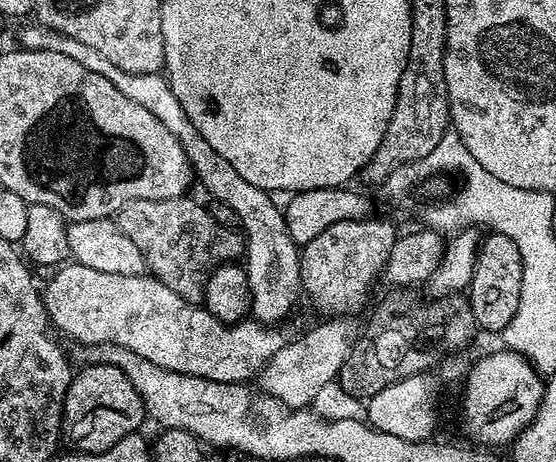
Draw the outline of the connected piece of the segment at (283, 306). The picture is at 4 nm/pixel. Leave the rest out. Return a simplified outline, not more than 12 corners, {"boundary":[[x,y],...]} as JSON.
{"boundary":[[38,22],[18,47],[69,54],[161,122],[245,233],[250,315],[282,325],[301,300],[283,208],[189,122],[166,75],[122,72]]}

